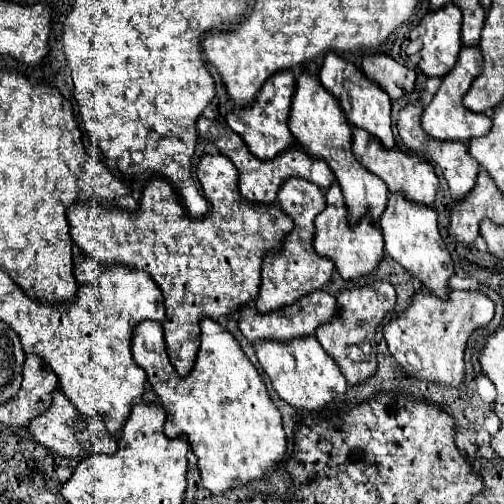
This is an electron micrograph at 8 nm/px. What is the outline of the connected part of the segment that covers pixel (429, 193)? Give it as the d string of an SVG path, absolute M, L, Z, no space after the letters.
M352 128L352 134L354 134L352 152L354 152L356 160L366 170L370 170L378 178L382 178L390 192L402 192L408 200L418 202L418 204L426 204L426 206L434 204L434 196L438 192L438 178L436 178L436 172L430 162L426 162L422 156L404 152L400 148L382 148L382 142L366 130Z

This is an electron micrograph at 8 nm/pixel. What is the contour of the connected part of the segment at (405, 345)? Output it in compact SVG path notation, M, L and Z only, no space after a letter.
M448 290L448 300L416 292L410 306L384 326L384 338L396 362L414 378L458 386L464 380L464 348L478 326L494 318L494 302L480 290Z

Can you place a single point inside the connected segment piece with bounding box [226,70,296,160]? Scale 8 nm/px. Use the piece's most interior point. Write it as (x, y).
(263, 125)

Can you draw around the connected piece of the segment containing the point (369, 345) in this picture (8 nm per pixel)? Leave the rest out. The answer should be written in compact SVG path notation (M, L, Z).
M376 280L372 284L342 290L336 294L338 310L330 322L324 326L318 326L316 338L322 344L322 348L336 360L342 374L346 376L348 384L360 384L366 378L370 378L376 370L376 326L384 320L388 312L394 310L396 294L390 280Z

